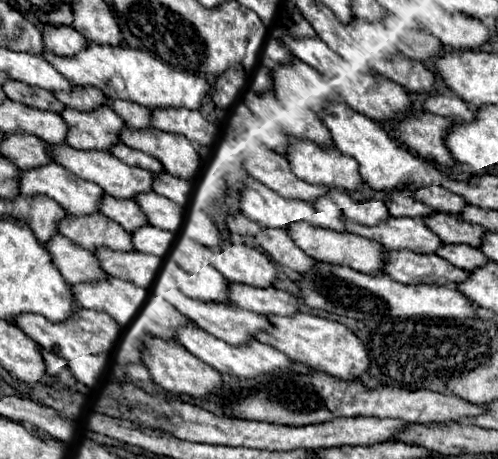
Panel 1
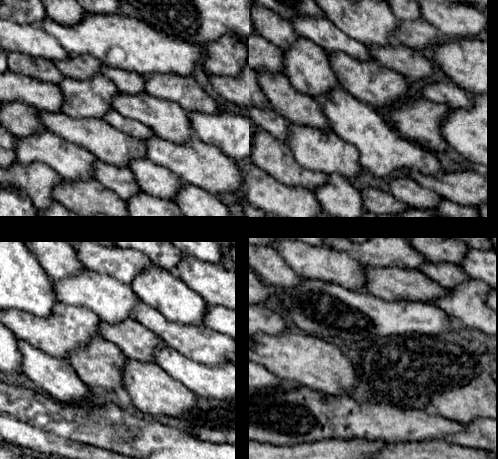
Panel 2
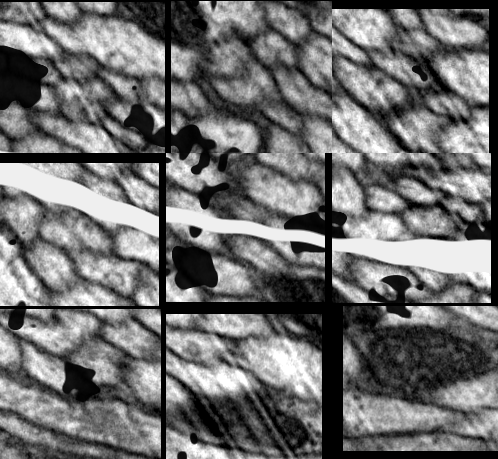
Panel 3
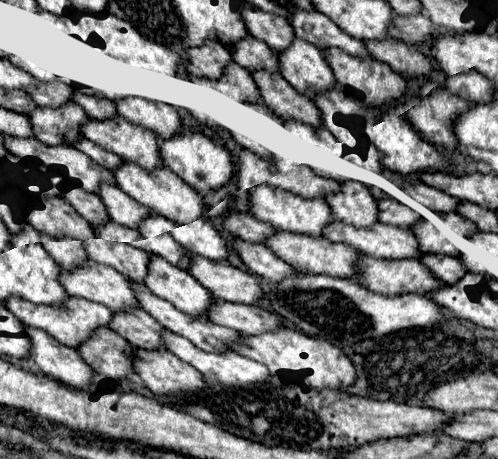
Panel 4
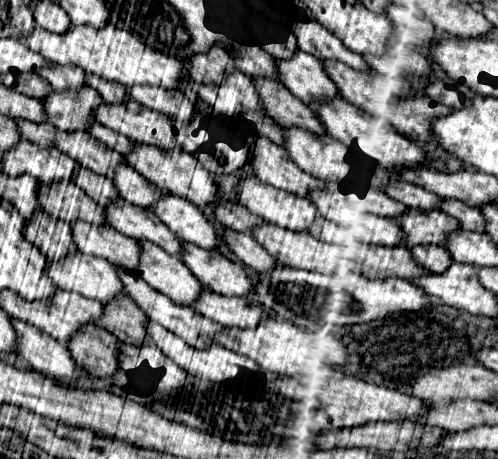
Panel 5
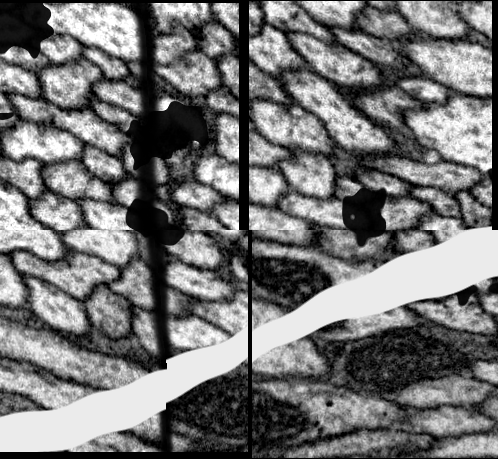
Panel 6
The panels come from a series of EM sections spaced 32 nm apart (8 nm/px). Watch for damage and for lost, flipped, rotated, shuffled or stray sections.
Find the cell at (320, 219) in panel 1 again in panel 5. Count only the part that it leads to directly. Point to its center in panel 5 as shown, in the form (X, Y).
(290, 213)

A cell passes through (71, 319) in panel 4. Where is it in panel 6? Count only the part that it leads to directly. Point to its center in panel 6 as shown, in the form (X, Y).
(77, 277)

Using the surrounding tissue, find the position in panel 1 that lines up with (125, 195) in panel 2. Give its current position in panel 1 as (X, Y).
(126, 224)

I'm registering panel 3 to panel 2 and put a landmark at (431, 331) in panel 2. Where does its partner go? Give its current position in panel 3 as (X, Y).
(441, 329)

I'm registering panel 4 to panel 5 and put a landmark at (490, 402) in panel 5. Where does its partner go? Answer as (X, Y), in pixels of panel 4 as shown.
(497, 412)

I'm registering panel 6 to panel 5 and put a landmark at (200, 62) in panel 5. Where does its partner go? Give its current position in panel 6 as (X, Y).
(167, 46)

